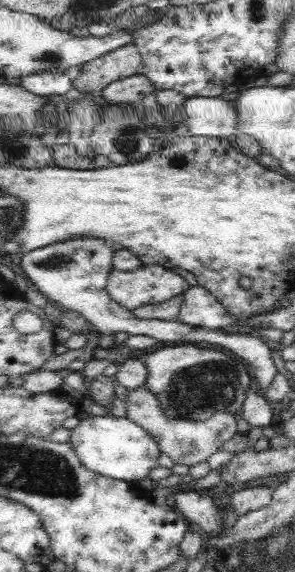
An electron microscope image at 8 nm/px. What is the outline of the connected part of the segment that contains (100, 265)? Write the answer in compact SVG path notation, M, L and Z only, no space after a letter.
M68 239L58 241L46 247L29 251L20 256L21 261L17 270L23 276L30 279L35 289L51 301L57 307L80 313L86 322L94 325L99 339L105 335L120 332L132 335L146 335L158 342L186 342L187 344L209 343L211 347L219 345L236 355L238 361L248 365L254 371L254 386L261 393L268 389L268 385L274 380L277 369L274 365L272 352L263 339L252 337L249 334L224 333L224 331L212 330L191 326L178 321L161 321L158 319L137 319L119 303L112 301L105 290L105 283L110 270L113 270L114 248L110 241L105 239Z

